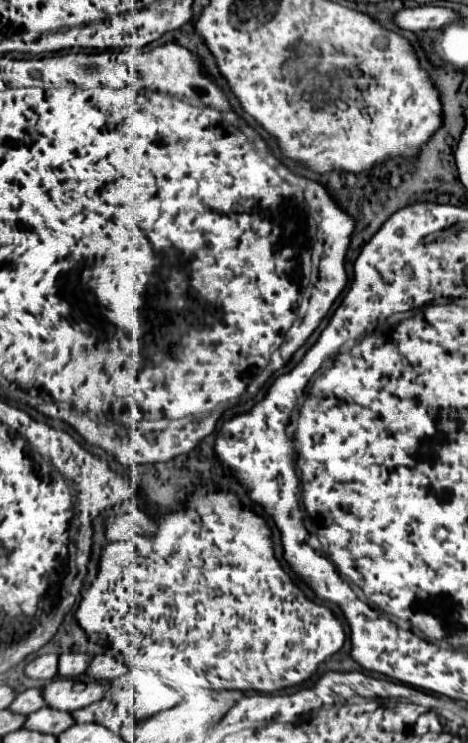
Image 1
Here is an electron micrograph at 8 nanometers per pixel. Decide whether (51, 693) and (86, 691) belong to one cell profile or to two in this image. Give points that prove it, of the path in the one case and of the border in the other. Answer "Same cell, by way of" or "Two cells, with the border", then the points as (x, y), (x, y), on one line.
Same cell, by way of (59, 700), (78, 703)

